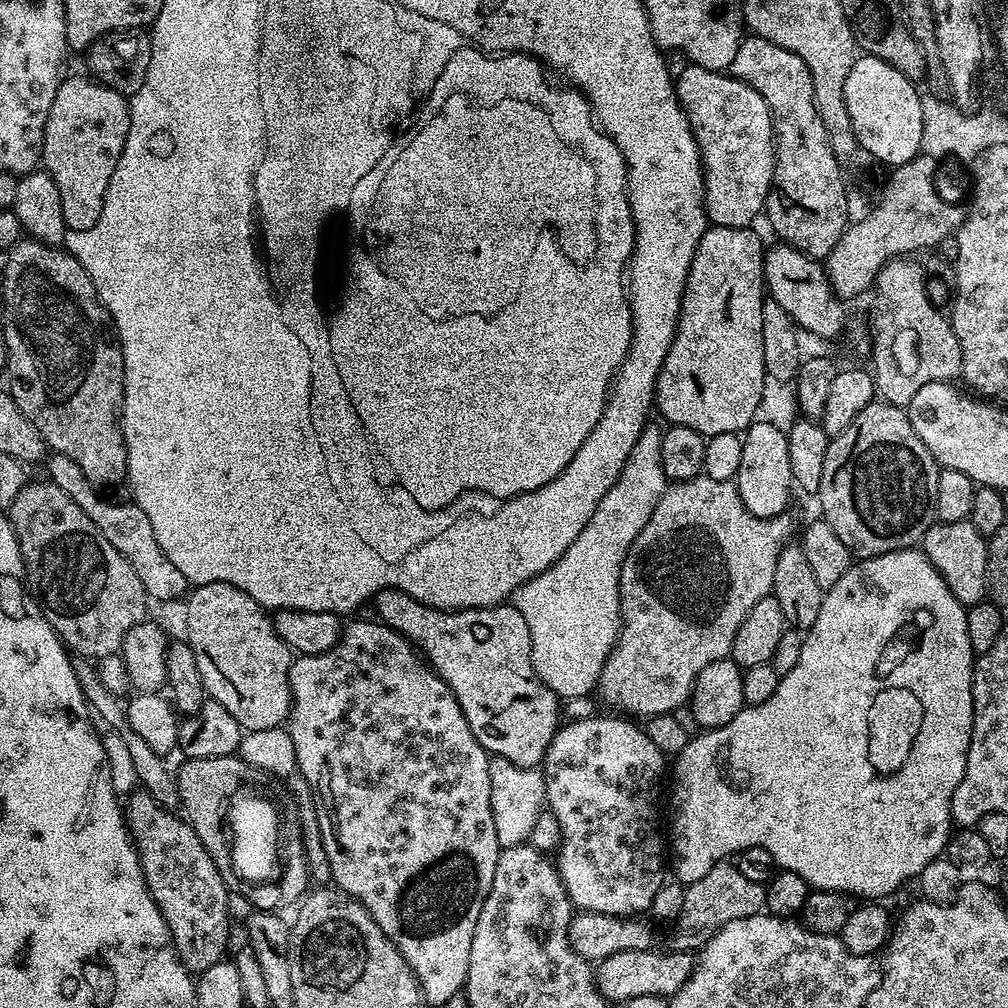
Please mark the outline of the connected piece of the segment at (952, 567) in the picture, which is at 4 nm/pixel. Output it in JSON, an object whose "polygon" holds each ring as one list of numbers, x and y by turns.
{"polygon":[[971,519,962,522,934,522,926,530,922,541,922,551,926,559,940,572,940,577,950,586,954,598,958,598,965,606,979,604,985,599,988,579,986,578,986,558,988,557,988,541,972,524]]}

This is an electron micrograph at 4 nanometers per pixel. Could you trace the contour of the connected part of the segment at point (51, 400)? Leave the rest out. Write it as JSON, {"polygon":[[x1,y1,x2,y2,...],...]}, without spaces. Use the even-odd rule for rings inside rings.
{"polygon":[[22,238,7,253,8,261,4,264,4,296,2,303,6,306,6,346,8,347,8,375,7,387,10,389,14,402,30,422,40,431,40,437,44,439,45,445,52,452,66,454,86,474,88,479,97,490,108,490,104,488,116,488,122,485,128,478,128,451,124,445,124,430,122,427,122,413,124,411,124,359,119,347,107,340,108,332,110,336,110,317,105,310,100,295,96,292,94,282,86,274,86,270,63,247,51,244,42,244,39,240]]}

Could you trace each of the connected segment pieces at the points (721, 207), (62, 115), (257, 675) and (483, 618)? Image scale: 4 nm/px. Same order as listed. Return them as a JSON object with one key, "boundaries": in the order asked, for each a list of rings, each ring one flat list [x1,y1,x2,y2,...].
{"boundaries":[[[691,62,685,63,685,65,685,68,680,72,680,76,678,72,674,80,676,97,690,122,696,144,700,148,700,160,704,164,704,208,708,211,708,219,718,228,747,228,755,225,756,215,763,210,764,203,768,200,768,191,773,191,774,177,776,175,776,146,772,130,772,115,768,109,768,103,764,101,762,94,758,94,758,90,754,90,749,84,743,84,741,80,736,80,730,74,712,72,709,68,703,68]],[[87,75,70,76,61,79,58,94,54,94,54,106,48,111,42,168,54,178,62,194,66,226,73,232,81,232,90,230,102,218,102,202,110,178,114,178,114,166,118,166,118,158,126,146,130,114,129,101,120,92]],[[226,582,195,585,187,593,186,642,198,662,205,693,218,701,240,723,241,729,270,730,281,727,292,710,288,675,293,649,276,636,272,616,242,590]],[[388,590,383,596,383,623,412,641,432,669,444,679,446,686,450,686,458,706,466,714,466,722,474,738,478,738,480,745,492,756,502,756,523,768,543,765,546,750,556,729,562,724,561,701,556,693,540,681,534,670,530,626,526,626,526,618,522,618,519,610,508,602,495,604,493,608,432,608,421,600,415,600,403,590]]]}

